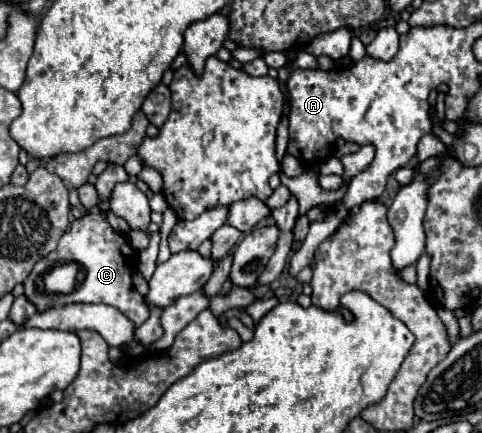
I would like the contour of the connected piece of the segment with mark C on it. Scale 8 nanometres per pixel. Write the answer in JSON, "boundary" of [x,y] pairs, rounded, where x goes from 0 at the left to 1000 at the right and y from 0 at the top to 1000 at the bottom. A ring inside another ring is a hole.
{"boundary":[[[201,492],[176,497],[172,506],[156,506],[147,515],[143,533],[127,547],[122,570],[73,612],[73,621],[48,654],[48,663],[52,663],[48,681],[77,709],[77,718],[93,718],[102,709],[143,704],[143,700],[218,700],[218,704],[247,714],[255,727],[263,727],[280,746],[280,755],[288,755],[293,746],[301,746],[309,737],[309,709],[297,700],[297,686],[280,672],[276,649],[272,649],[272,635],[276,635],[272,621],[280,617],[280,594],[284,589],[272,575],[268,557],[255,543],[239,538],[210,497],[201,497]],[[114,607],[164,607],[176,626],[176,644],[143,681],[118,681],[118,677],[81,681],[77,677],[81,640],[98,621],[106,621]]]}

